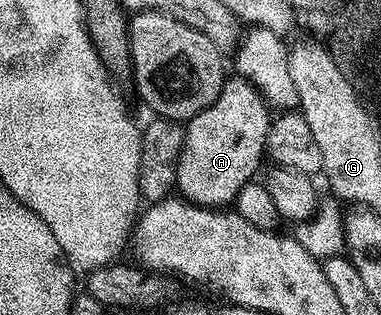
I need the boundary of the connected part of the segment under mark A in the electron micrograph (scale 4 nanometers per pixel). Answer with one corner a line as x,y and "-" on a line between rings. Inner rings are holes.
228,76
216,101
186,122
183,150
175,172
178,196
208,209
230,206
241,187
252,184
254,177
251,176
265,161
272,120
269,106
259,90
241,76

